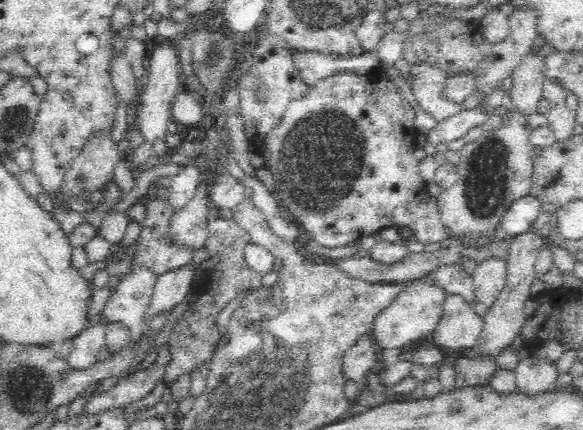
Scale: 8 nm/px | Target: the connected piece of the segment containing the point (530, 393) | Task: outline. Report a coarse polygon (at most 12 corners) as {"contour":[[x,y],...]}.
{"contour":[[533,354],[513,372],[517,393],[535,397],[551,391],[554,365]]}

